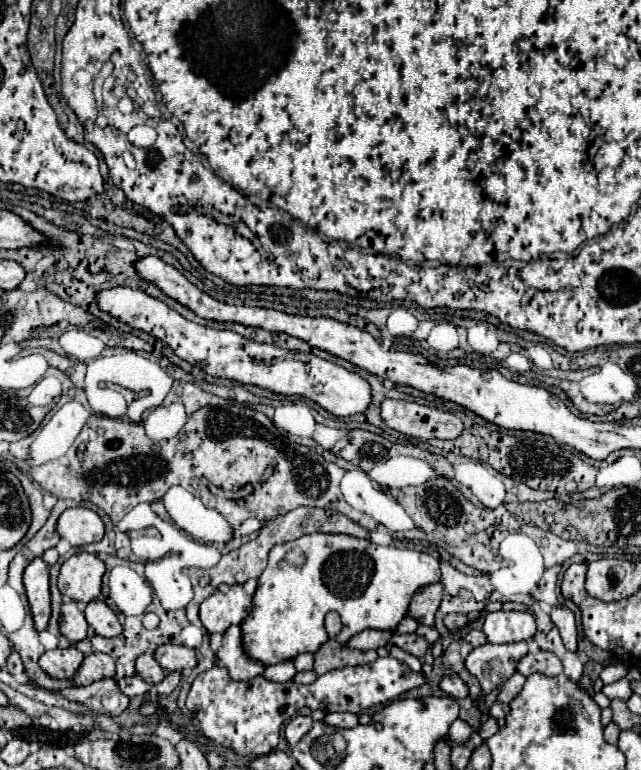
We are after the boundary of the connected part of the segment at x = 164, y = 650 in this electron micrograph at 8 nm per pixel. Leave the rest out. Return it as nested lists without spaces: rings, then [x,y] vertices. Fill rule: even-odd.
[[[160,645],[154,651],[154,659],[158,665],[166,671],[184,671],[184,669],[194,669],[196,667],[196,651],[184,645]]]

